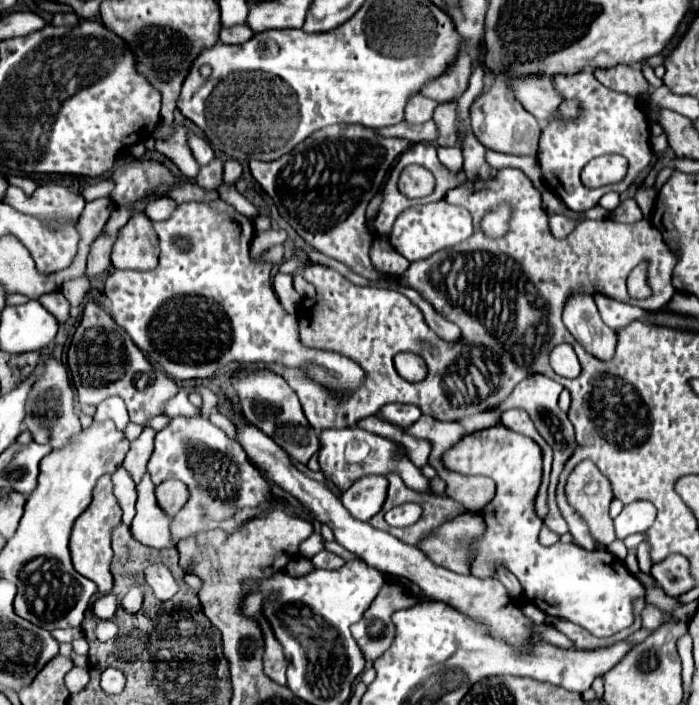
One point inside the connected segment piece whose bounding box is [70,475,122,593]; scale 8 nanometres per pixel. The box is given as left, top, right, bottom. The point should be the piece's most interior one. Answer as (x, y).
(90, 543)

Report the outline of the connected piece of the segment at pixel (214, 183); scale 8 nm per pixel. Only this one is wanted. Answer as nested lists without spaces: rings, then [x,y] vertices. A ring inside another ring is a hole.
[[[214,159],[214,163],[200,167],[196,183],[206,191],[216,191],[222,185],[222,161]]]

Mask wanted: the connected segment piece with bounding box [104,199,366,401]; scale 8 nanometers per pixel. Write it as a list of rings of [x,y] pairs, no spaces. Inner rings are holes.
[[[222,199],[212,203],[202,203],[202,213],[196,207],[200,207],[200,203],[182,203],[180,209],[176,209],[174,219],[154,223],[154,229],[160,239],[160,263],[154,271],[146,271],[146,273],[114,271],[108,275],[104,293],[110,301],[112,321],[118,327],[122,327],[132,337],[134,345],[142,349],[142,353],[150,361],[158,363],[164,369],[164,373],[174,381],[212,377],[228,365],[278,363],[288,369],[298,369],[298,367],[304,369],[310,381],[328,389],[336,399],[348,401],[354,395],[354,391],[362,387],[366,379],[364,369],[356,361],[340,353],[310,349],[302,345],[296,317],[286,315],[286,311],[282,311],[282,305],[278,303],[272,291],[272,281],[270,281],[272,265],[254,263],[248,255],[250,241],[254,237],[252,219],[240,215],[232,205],[228,205]],[[176,235],[190,235],[190,241],[194,247],[198,247],[198,253],[180,253],[180,249],[172,243]]]

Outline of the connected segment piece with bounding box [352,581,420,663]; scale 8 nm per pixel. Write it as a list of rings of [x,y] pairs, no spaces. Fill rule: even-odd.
[[[392,581],[392,585],[384,583],[366,615],[352,625],[352,637],[358,643],[366,663],[374,663],[392,645],[396,635],[392,613],[414,607],[418,601],[420,599],[416,599],[406,587],[396,585],[396,581]]]

